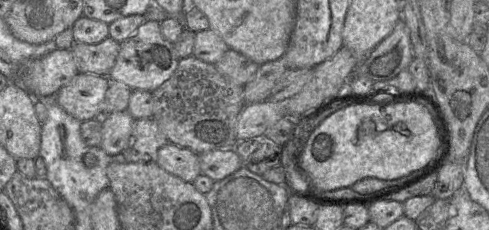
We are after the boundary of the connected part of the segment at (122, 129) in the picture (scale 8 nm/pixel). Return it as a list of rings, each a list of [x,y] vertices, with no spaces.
[[[127,111],[110,113],[102,118],[101,148],[109,155],[122,153],[131,143],[135,118]]]

